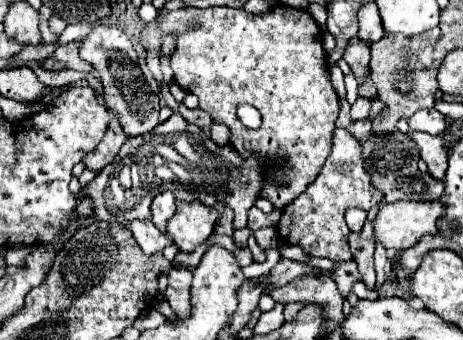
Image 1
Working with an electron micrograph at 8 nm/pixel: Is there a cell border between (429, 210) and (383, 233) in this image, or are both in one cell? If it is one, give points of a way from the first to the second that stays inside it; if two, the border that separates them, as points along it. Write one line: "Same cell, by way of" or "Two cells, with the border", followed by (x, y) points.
Same cell, by way of (406, 222)

